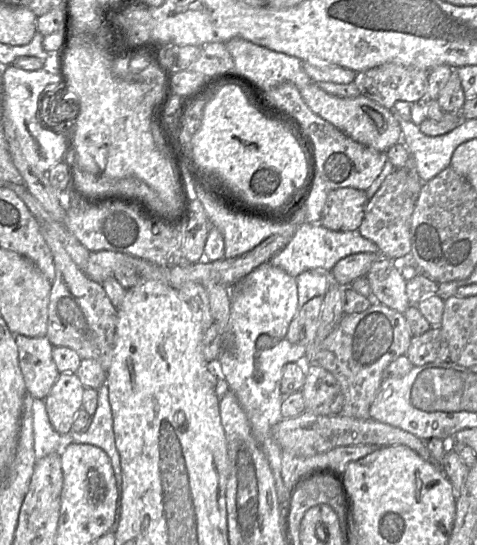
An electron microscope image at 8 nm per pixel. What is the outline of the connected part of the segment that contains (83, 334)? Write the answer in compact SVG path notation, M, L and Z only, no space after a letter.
M43 232L43 237L51 250L56 271L50 292L46 337L53 346L71 348L81 359L97 361L107 372L113 360L117 308L103 286L77 267L55 237L48 232Z

